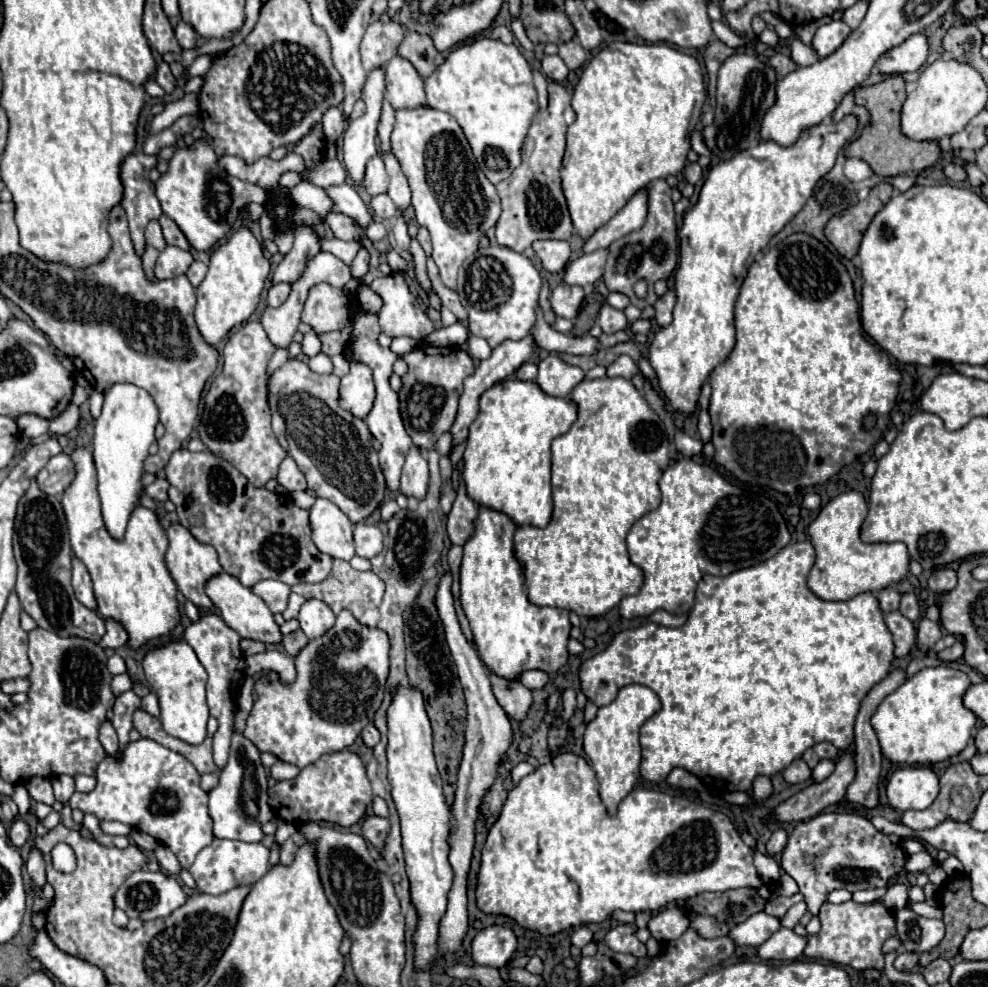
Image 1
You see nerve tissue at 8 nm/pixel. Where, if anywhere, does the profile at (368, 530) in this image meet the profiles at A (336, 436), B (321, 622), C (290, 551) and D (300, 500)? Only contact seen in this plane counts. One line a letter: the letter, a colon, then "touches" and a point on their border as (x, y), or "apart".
A: touches (361, 520)
B: apart
C: apart
D: apart

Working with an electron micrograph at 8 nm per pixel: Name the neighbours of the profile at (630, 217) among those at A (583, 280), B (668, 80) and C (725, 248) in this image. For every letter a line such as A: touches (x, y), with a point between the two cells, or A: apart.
A: touches (593, 251)
B: touches (614, 215)
C: apart

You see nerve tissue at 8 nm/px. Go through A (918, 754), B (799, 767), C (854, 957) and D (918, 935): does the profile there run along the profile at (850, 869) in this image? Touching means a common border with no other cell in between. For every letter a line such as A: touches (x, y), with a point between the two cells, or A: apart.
A: apart
B: apart
C: touches (821, 906)
D: apart

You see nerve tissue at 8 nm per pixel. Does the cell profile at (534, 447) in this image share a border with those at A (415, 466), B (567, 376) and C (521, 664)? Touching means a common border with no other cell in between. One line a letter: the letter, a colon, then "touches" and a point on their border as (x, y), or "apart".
A: apart
B: touches (548, 393)
C: touches (501, 513)

